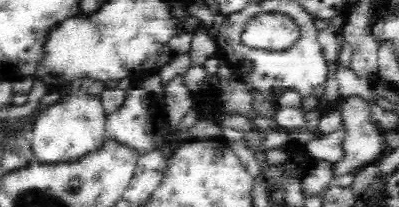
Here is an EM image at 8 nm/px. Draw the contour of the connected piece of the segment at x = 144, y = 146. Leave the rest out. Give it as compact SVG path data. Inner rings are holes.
M136 85L127 91L123 106L109 113L106 118L106 138L118 142L139 157L168 146L172 142L172 131L173 128L167 121L165 107Z

